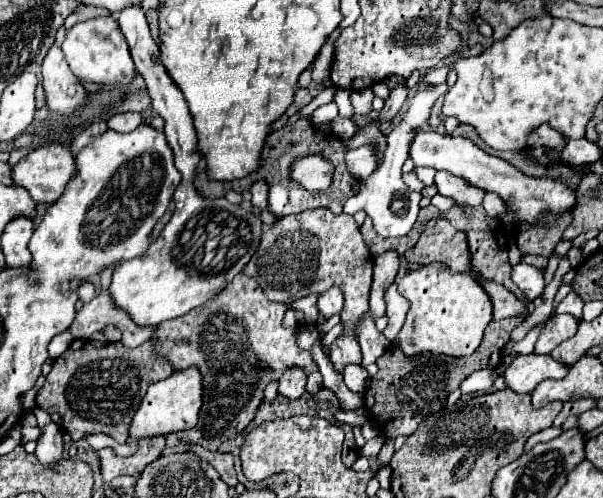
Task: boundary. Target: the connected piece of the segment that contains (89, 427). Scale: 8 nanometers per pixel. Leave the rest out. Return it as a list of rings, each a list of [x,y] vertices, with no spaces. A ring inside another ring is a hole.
[[[73,340],[63,356],[53,360],[51,372],[45,378],[43,388],[37,392],[37,406],[43,408],[55,424],[59,424],[65,432],[71,434],[73,440],[81,440],[83,434],[109,434],[117,442],[129,442],[129,424],[149,388],[149,384],[167,378],[173,374],[173,366],[165,356],[157,352],[159,340],[147,340],[137,348],[127,348],[121,342],[109,342],[103,346],[95,346],[89,340]]]

